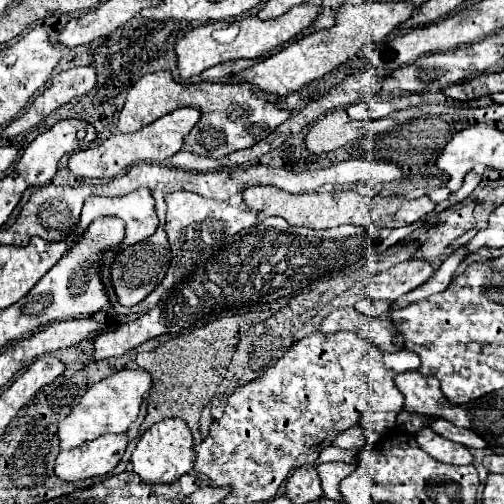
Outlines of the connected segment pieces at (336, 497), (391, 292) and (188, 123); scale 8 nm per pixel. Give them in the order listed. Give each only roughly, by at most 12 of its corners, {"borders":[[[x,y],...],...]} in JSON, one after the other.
{"borders":[[[344,462],[318,464],[324,498],[344,502],[340,480],[356,466]],[[410,258],[370,276],[362,298],[396,300],[434,274]],[[178,108],[112,134],[68,160],[80,178],[112,180],[136,162],[164,162],[184,144],[200,110]]]}

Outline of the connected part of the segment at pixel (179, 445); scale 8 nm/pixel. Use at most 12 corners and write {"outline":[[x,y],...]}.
{"outline":[[178,418],[142,434],[134,472],[170,484],[194,466],[192,434]]}

